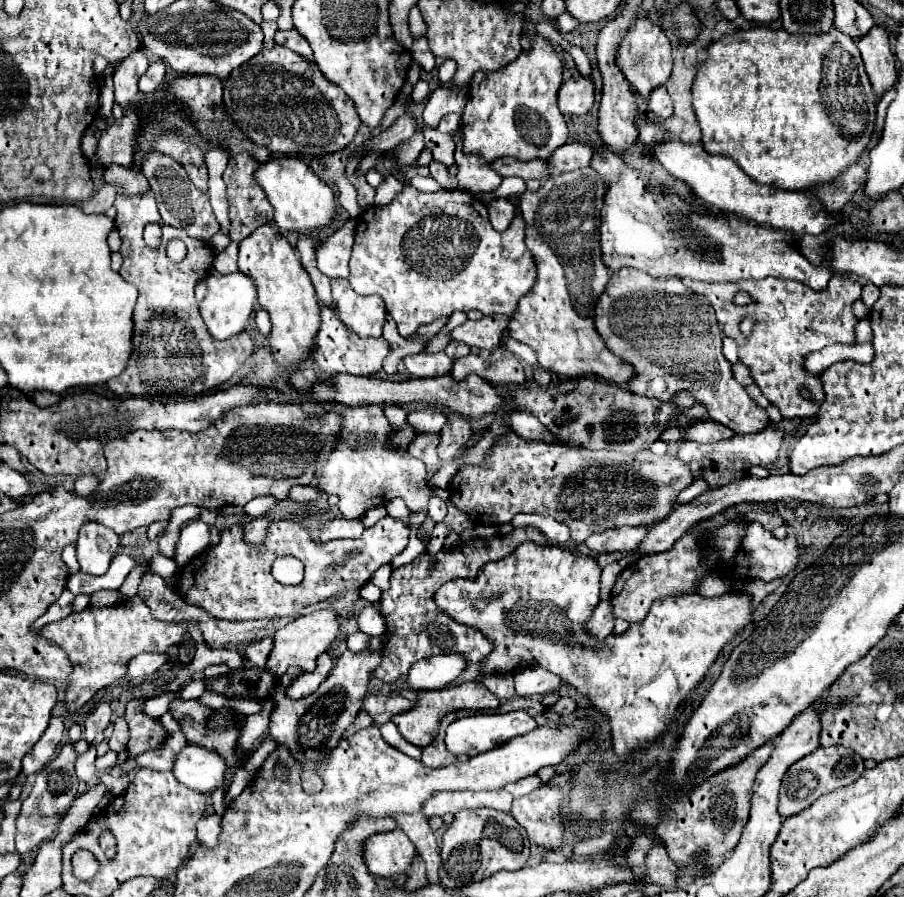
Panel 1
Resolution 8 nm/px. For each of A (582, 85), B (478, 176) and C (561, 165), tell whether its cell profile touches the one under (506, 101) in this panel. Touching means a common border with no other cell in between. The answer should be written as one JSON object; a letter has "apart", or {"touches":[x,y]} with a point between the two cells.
{"A":{"touches":[556,98]},"B":{"touches":[472,154]},"C":{"touches":[555,149]}}

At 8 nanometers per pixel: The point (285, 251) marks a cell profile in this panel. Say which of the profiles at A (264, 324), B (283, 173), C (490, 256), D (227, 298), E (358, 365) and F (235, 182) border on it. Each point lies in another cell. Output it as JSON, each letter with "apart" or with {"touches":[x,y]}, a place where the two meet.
{"A":{"touches":[269,318]},"B":{"touches":[278,229]},"C":"apart","D":{"touches":[255,284]},"E":{"touches":[316,333]},"F":{"touches":[255,230]}}

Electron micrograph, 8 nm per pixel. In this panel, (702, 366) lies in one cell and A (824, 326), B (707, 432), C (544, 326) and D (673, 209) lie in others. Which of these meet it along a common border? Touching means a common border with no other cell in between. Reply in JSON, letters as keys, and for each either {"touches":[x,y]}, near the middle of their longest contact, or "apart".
{"A":{"touches":[707,301]},"B":{"touches":[721,424]},"C":{"touches":[603,338]},"D":{"touches":[647,272]}}

